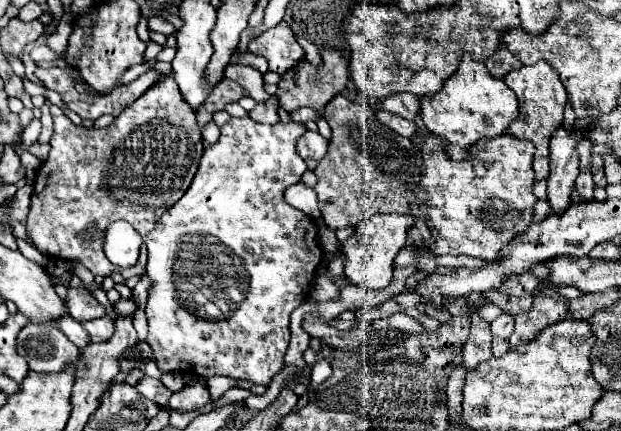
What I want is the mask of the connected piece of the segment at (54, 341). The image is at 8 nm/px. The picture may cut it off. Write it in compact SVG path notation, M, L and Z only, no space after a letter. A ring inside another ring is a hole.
M29 323L17 335L17 353L27 359L31 371L51 373L61 371L65 365L75 367L79 347L51 325Z

